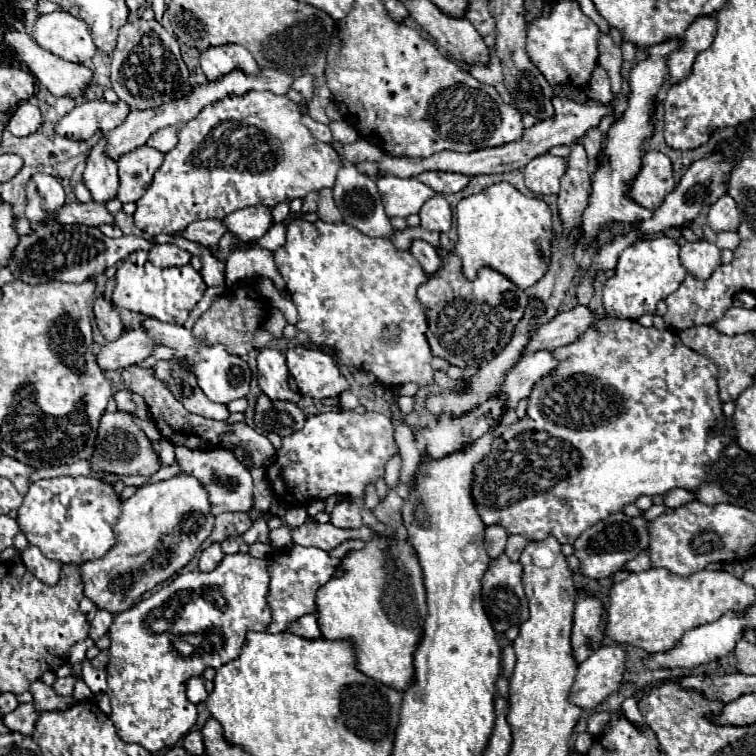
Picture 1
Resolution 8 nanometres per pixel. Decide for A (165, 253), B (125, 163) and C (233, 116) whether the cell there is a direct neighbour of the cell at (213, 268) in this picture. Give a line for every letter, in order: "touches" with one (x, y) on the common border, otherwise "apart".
A: touches (177, 246)
B: apart
C: touches (166, 233)

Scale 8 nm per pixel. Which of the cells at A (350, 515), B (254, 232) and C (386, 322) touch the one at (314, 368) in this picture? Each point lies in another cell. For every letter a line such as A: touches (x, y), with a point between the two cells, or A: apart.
A: apart
B: apart
C: touches (330, 352)

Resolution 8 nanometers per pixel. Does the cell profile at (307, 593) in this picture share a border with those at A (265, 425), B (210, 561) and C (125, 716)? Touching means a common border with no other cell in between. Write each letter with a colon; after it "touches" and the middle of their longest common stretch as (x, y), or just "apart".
A: apart
B: apart
C: touches (267, 594)

